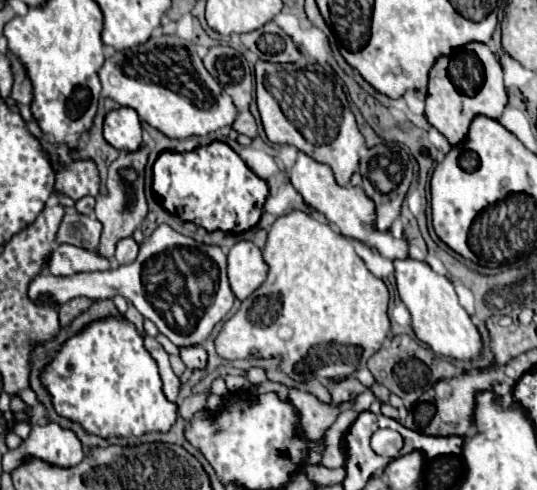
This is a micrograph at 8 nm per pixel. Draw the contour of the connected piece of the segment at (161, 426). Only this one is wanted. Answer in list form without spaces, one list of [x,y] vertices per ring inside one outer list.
[[[106,318],[92,322],[84,332],[70,338],[42,376],[44,386],[54,398],[54,408],[64,418],[80,422],[88,432],[98,436],[142,436],[146,432],[168,432],[176,422],[176,404],[168,402],[162,392],[158,366],[142,344],[142,336],[128,320]]]

